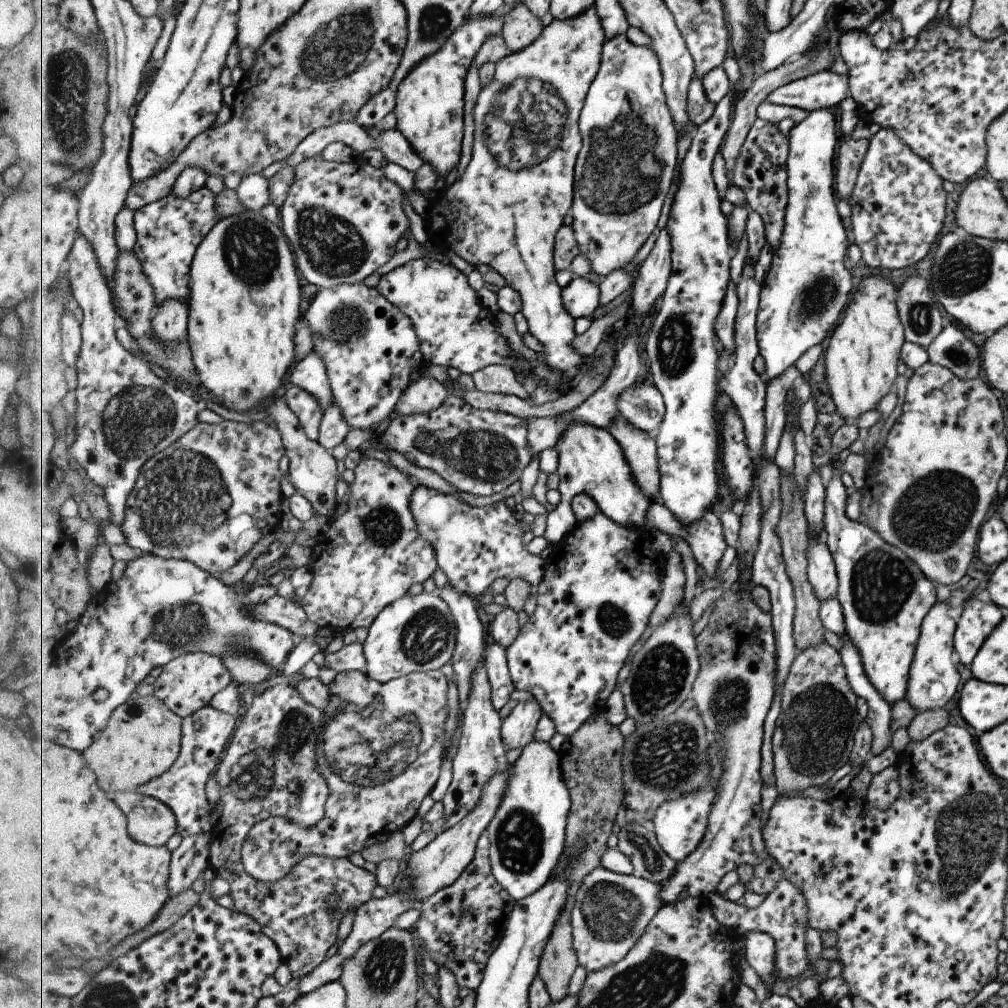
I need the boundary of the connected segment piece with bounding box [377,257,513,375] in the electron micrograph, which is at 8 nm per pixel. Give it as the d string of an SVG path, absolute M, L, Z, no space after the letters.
M427 257L409 261L383 275L377 288L383 297L411 318L426 365L456 368L473 375L487 366L508 364L513 358L510 344L495 326L493 316L485 316L479 306L479 294L471 288L467 274L453 264Z

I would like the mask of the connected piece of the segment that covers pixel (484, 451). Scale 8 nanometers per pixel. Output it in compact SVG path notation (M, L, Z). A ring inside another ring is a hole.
M450 395L441 408L430 414L399 415L378 437L380 447L395 451L413 465L437 473L456 489L474 496L491 496L503 492L519 481L533 458L527 419L472 408L465 400Z

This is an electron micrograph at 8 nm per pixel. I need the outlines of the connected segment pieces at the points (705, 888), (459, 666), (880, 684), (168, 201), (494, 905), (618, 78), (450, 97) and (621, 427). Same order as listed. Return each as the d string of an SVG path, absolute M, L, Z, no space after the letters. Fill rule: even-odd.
M735 581L729 589L727 589L723 596L718 599L718 602L715 604L712 613L710 614L710 621L708 622L707 627L702 631L698 637L698 652L701 654L702 670L699 672L697 681L694 685L694 690L691 692L690 699L692 699L698 707L700 714L702 715L702 720L706 724L706 728L711 740L714 740L715 743L720 743L723 747L726 747L726 757L724 758L724 768L725 772L722 776L722 781L718 784L718 796L714 799L714 807L711 810L710 815L710 826L708 827L706 837L703 838L701 845L698 849L695 850L695 853L692 853L684 862L678 863L675 868L674 876L671 876L669 881L664 881L660 884L662 887L662 906L673 905L677 902L686 900L687 898L692 897L701 897L701 896L710 896L714 891L716 891L717 884L725 878L725 874L729 874L731 871L738 871L738 867L741 864L748 863L754 868L758 865L761 865L763 860L767 860L770 857L769 850L765 840L763 839L763 810L762 810L762 791L764 788L763 774L762 774L762 764L763 764L763 744L765 738L765 729L766 729L766 720L767 716L770 714L770 710L774 705L775 694L775 678L777 678L777 638L775 636L774 630L774 619L772 612L765 612L759 608L757 601L753 600L751 592L749 589L753 586L752 582L749 582L749 586L745 590L740 587L742 584L739 581Z
M448 583L443 590L440 591L440 598L443 598L451 611L454 614L455 623L458 624L458 642L456 643L456 650L454 653L454 658L450 661L454 667L457 684L460 693L460 701L463 704L467 704L469 696L472 692L472 677L473 672L476 672L479 662L485 656L487 650L485 642L485 626L483 622L479 620L479 612L475 600L466 592L458 590L455 586L452 586L451 583Z
M828 460L831 475L824 489L823 540L831 554L837 578L836 600L839 602L844 620L844 634L859 652L865 676L883 701L889 706L903 700L907 690L907 678L915 646L919 637L920 623L927 610L936 602L934 584L919 571L913 562L897 548L885 543L871 528L846 518L845 501L848 492L840 476L838 460Z
M207 186L193 191L186 199L180 199L171 192L169 196L152 202L136 211L134 227L138 234L138 239L134 252L142 262L151 286L154 286L157 307L160 307L165 301L171 299L179 299L185 301L187 304L190 301L190 272L195 253L198 252L199 245L202 244L207 234L223 219L222 216L219 216L216 209L216 196Z
M484 835L479 840L474 862L471 862L465 873L461 874L461 877L452 886L438 891L421 905L422 915L417 920L414 932L419 934L425 950L436 965L447 966L455 974L459 988L469 988L469 990L477 992L482 986L484 973L492 954L498 950L506 935L516 902L495 879L490 858L490 838L488 835Z
M627 34L606 40L602 66L589 90L580 118L580 130L584 145L575 170L577 189L572 210L573 226L581 251L591 263L592 270L605 278L627 266L651 234L655 234L679 164L677 140L680 131L666 100L662 62L650 45L635 46Z
M483 14L483 18L468 17L465 24L447 38L442 49L415 66L399 84L394 111L397 128L423 161L431 164L447 180L452 179L463 150L467 76L479 50L485 46L489 38L503 34L505 25L506 20L503 17L492 14Z
M622 416L608 430L622 443L643 492L651 500L657 498L661 493L661 474L655 440L647 432L631 426Z

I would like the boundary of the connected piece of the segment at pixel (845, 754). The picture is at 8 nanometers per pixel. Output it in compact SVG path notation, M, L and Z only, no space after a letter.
M819 642L800 650L785 683L782 710L773 738L779 792L825 784L847 762L861 720L855 714L855 694L835 648Z

